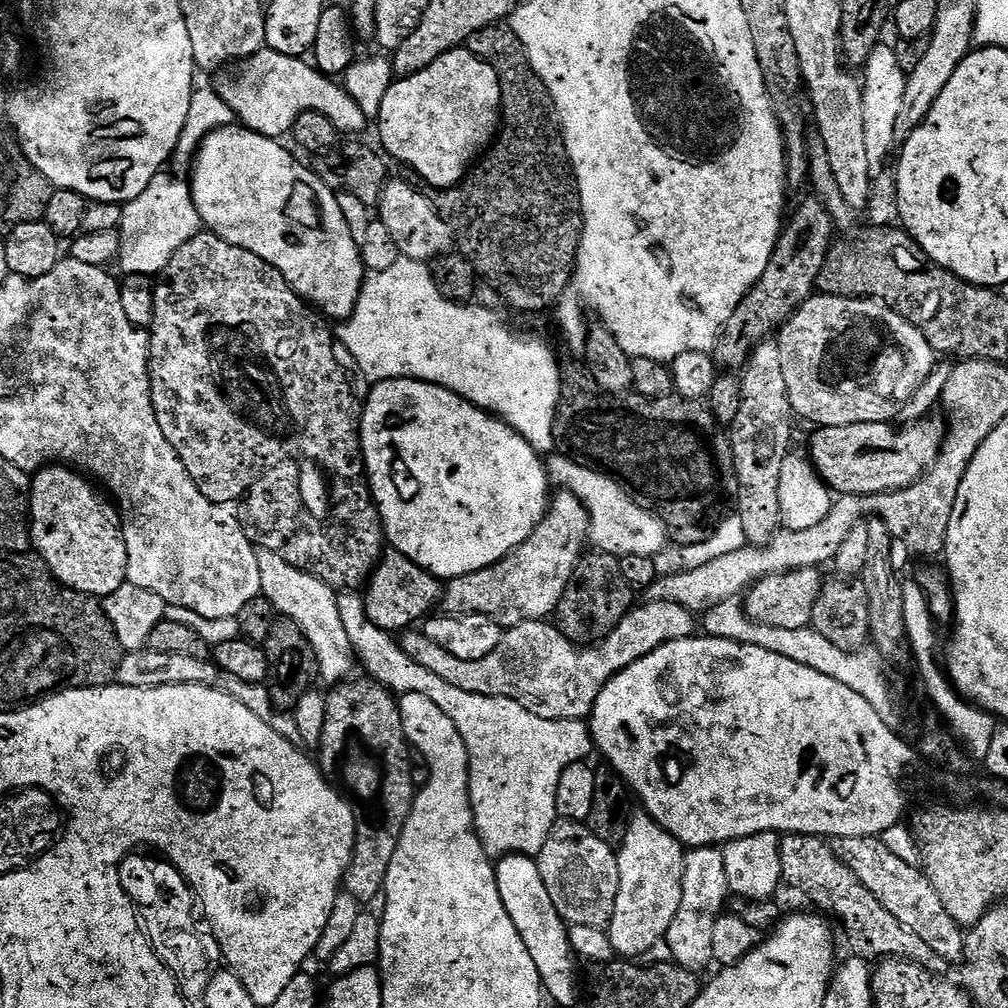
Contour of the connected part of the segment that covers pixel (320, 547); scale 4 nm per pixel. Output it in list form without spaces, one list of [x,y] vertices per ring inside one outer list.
[[[201,230],[194,238],[190,238],[190,242],[186,242],[186,246],[182,246],[182,250],[178,250],[174,254],[174,258],[170,258],[170,262],[155,281],[155,286],[154,322],[150,329],[148,342],[148,377],[152,383],[154,414],[158,418],[158,426],[162,426],[162,434],[166,434],[166,442],[170,442],[170,446],[174,446],[178,458],[182,458],[182,466],[186,466],[186,470],[192,481],[198,486],[198,490],[202,490],[202,494],[206,494],[206,498],[210,498],[212,504],[231,506],[235,511],[238,522],[243,526],[245,532],[248,533],[248,537],[257,548],[274,550],[274,554],[278,554],[278,558],[286,558],[286,562],[290,562],[290,566],[298,566],[298,570],[309,572],[314,578],[326,582],[326,586],[330,586],[333,590],[363,589],[372,577],[372,571],[376,569],[376,563],[379,562],[380,557],[386,551],[386,537],[384,535],[384,524],[380,520],[380,511],[377,510],[372,497],[372,487],[368,484],[368,474],[364,471],[364,451],[360,448],[362,404],[358,397],[353,394],[342,366],[338,366],[338,358],[334,358],[334,337],[332,337],[331,330],[328,329],[330,327],[329,321],[315,307],[310,306],[308,301],[301,298],[288,285],[286,278],[282,278],[280,271],[274,266],[270,266],[270,262],[258,258],[258,254],[250,254],[250,250],[242,250],[242,246],[230,246],[230,242],[226,242],[226,238],[218,238],[207,230]]]

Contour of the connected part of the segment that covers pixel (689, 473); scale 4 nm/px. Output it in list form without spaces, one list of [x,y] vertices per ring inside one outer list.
[[[576,364],[563,369],[560,398],[554,422],[559,455],[619,482],[620,488],[634,503],[653,512],[664,523],[680,546],[706,542],[706,538],[712,536],[740,487],[729,433],[716,423],[712,409],[705,401],[683,400],[675,394],[657,400],[635,394],[616,396],[602,390],[587,367],[580,365],[579,368]]]

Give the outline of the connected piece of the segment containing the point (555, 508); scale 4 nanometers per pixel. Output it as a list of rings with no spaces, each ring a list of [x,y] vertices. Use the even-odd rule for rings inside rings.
[[[557,491],[551,497],[548,513],[542,518],[534,534],[530,534],[530,538],[522,542],[522,546],[506,554],[506,558],[494,562],[494,566],[486,566],[474,574],[462,574],[443,585],[439,602],[443,615],[485,616],[502,630],[531,620],[548,620],[555,613],[558,602],[562,602],[562,594],[566,594],[566,586],[589,547],[591,535],[592,523],[584,503],[573,492]]]

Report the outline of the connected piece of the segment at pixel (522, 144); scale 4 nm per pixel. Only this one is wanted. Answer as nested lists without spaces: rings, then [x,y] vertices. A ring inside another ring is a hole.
[[[507,23],[478,30],[478,34],[468,39],[466,47],[500,73],[500,83],[505,89],[512,88],[512,108],[505,107],[502,112],[503,127],[512,128],[512,148],[493,147],[492,156],[485,155],[453,188],[437,191],[431,202],[452,227],[455,243],[475,266],[477,277],[481,281],[489,280],[493,290],[506,303],[524,312],[540,312],[552,303],[553,307],[569,291],[584,233],[580,192],[576,189],[576,176],[564,149],[564,134],[556,114],[556,103],[554,98],[550,98],[550,90],[546,90],[542,78],[534,74],[526,50],[522,42],[518,42],[518,34],[514,34]]]

